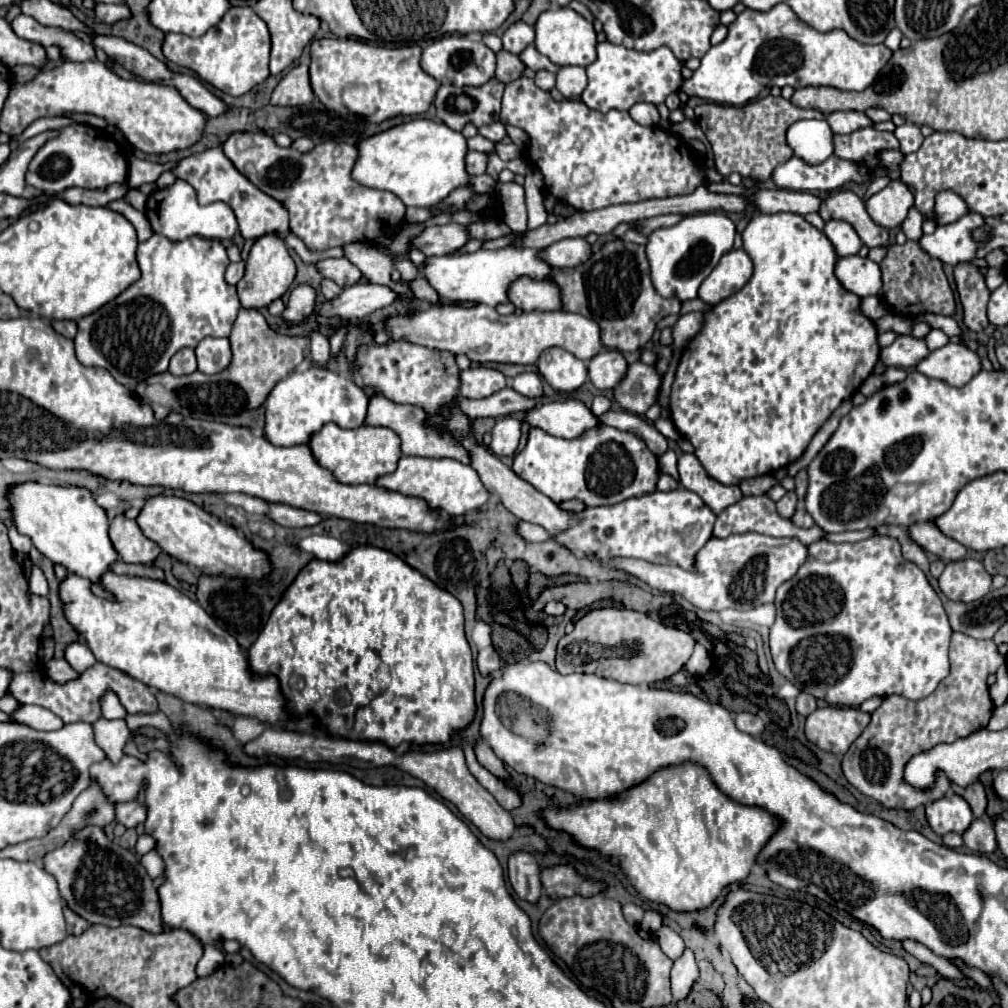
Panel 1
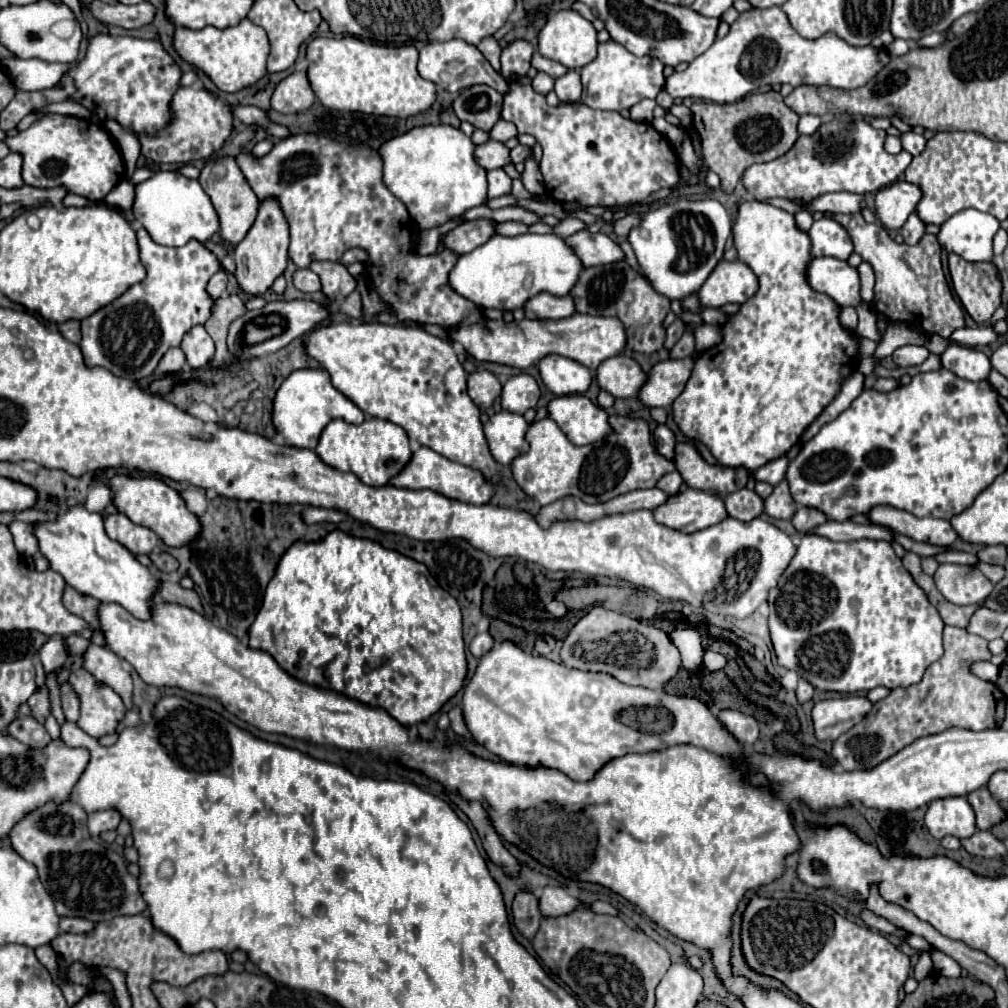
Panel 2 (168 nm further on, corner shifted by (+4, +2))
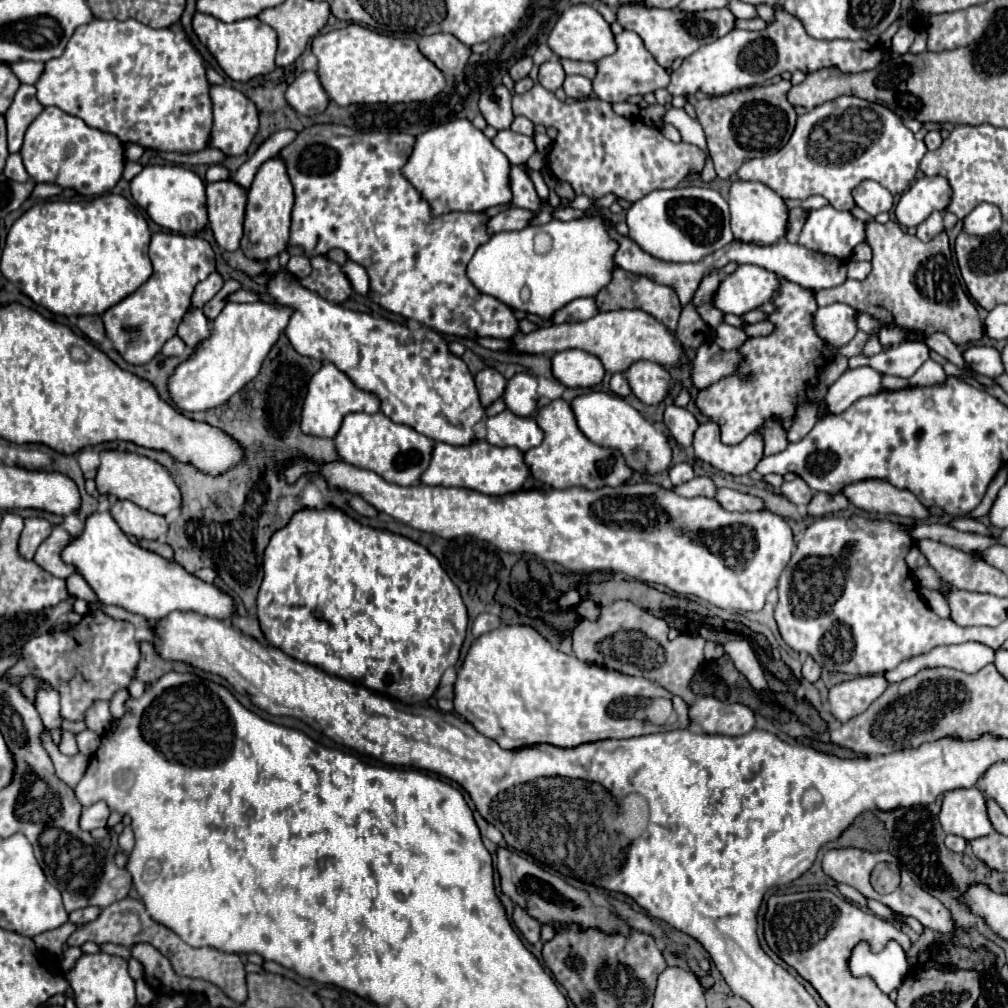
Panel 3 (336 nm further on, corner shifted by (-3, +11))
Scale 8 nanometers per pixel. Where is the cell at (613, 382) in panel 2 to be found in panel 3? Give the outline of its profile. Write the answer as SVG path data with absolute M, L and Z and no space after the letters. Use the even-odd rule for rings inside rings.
M646 360L636 362L628 368L626 378L630 382L634 396L648 406L658 406L670 394L672 378L668 370L660 364L646 362Z

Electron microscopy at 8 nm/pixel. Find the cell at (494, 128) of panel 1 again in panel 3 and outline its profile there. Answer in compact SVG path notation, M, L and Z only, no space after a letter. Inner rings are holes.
M516 116L514 122L512 122L512 128L510 128L510 130L518 132L518 134L534 136L534 124L532 124L528 118L524 118L524 116Z

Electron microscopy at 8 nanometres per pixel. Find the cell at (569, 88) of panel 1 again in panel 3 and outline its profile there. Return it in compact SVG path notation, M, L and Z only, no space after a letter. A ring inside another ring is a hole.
M566 76L564 80L564 92L572 100L580 100L592 94L592 82L584 76Z

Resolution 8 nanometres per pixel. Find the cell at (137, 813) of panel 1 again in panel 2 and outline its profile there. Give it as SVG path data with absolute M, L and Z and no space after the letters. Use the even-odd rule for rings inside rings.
M105 809L105 811L95 811L89 815L89 831L91 835L99 835L103 831L109 831L109 829L117 829L117 825L121 823L121 813L117 809Z

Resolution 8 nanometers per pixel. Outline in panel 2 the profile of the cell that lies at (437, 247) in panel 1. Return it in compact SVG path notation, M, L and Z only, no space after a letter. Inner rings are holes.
M477 219L477 221L463 221L461 225L457 225L455 229L451 229L441 245L457 255L469 253L475 247L483 245L487 239L491 239L495 235L495 223L489 219Z

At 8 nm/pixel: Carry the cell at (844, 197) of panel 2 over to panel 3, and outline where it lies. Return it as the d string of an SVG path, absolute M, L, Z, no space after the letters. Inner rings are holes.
M864 180L860 186L854 188L852 196L856 206L860 206L872 216L878 216L880 212L890 212L894 206L892 194L874 180Z

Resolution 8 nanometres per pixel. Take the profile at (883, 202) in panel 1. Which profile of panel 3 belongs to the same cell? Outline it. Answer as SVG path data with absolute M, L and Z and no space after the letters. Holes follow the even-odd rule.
M924 176L916 180L898 200L896 218L902 226L914 228L932 212L944 212L952 202L952 186L944 176Z

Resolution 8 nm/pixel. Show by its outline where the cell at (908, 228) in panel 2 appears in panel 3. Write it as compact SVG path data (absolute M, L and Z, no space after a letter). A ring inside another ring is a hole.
M934 212L928 220L924 220L924 222L918 226L916 236L924 242L924 240L932 240L932 238L936 238L942 230L944 230L944 224L942 224L942 214L940 214L940 212Z

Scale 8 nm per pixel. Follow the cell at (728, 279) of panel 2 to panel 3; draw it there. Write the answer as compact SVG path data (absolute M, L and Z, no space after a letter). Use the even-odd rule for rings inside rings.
M744 264L720 282L714 304L726 314L742 316L750 310L760 308L766 302L772 302L778 290L780 280L776 274L760 266Z

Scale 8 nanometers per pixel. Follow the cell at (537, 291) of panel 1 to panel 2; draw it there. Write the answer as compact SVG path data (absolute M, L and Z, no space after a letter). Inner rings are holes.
M537 293L523 305L527 319L563 319L575 313L571 297L553 297L551 293Z

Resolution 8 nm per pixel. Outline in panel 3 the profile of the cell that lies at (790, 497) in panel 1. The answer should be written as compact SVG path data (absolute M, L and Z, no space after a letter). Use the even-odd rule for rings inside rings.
M794 478L792 482L784 482L780 492L794 504L808 504L812 500L812 496L814 496L812 488L808 488L808 484L804 480L800 480L800 478Z

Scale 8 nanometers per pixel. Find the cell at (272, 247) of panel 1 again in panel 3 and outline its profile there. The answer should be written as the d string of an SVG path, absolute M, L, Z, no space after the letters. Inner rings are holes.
M278 156L268 158L256 172L254 182L248 190L246 200L246 216L244 216L244 238L242 238L242 250L252 260L270 260L278 256L286 244L290 234L290 212L292 212L294 196L292 196L292 184L286 172L284 160Z

